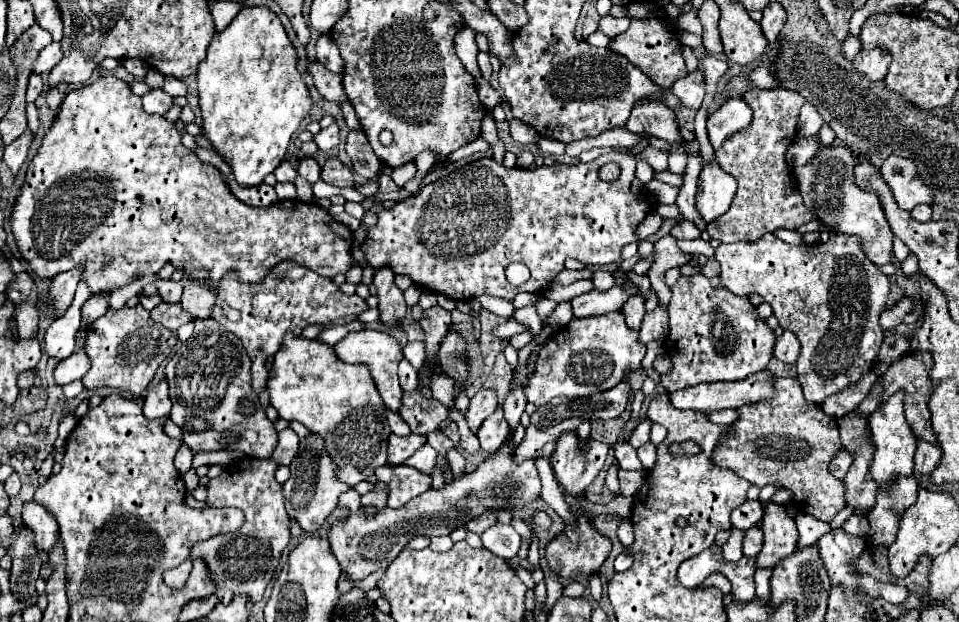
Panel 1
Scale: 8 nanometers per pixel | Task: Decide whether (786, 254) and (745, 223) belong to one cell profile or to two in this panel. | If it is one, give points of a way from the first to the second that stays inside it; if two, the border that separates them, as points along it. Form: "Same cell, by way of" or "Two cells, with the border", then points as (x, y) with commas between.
Two cells, with the border (720, 243), (729, 244), (736, 243), (737, 241), (758, 241), (759, 239), (761, 239), (761, 237), (763, 237), (763, 235), (774, 233)

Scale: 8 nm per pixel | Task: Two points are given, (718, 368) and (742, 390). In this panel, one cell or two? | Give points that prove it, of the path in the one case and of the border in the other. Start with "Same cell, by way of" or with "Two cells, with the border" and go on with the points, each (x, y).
Two cells, with the border (670, 393), (685, 390), (687, 387), (692, 387), (699, 383), (737, 382), (738, 380), (748, 379), (751, 375), (761, 371), (768, 370)

